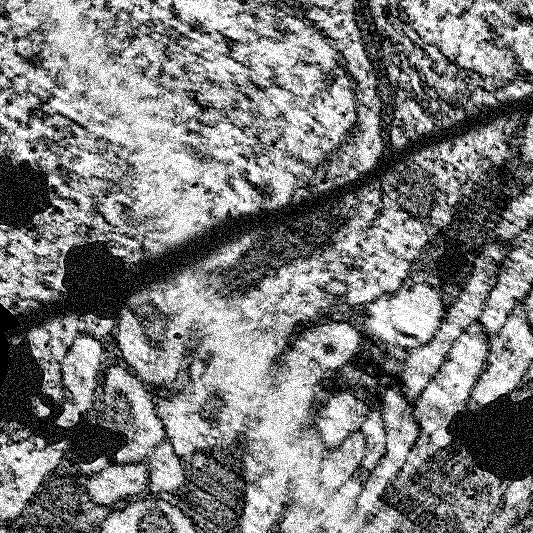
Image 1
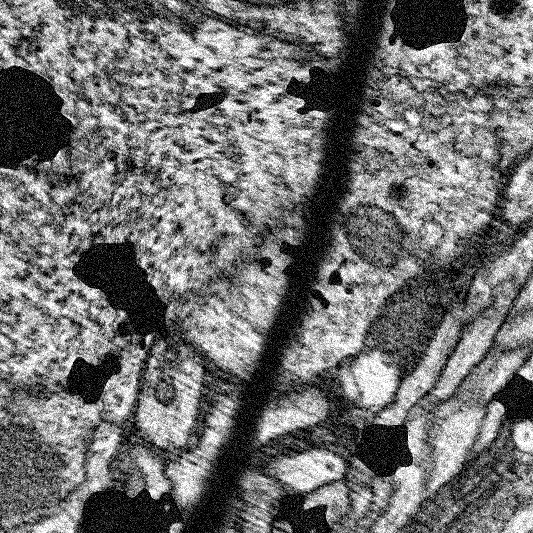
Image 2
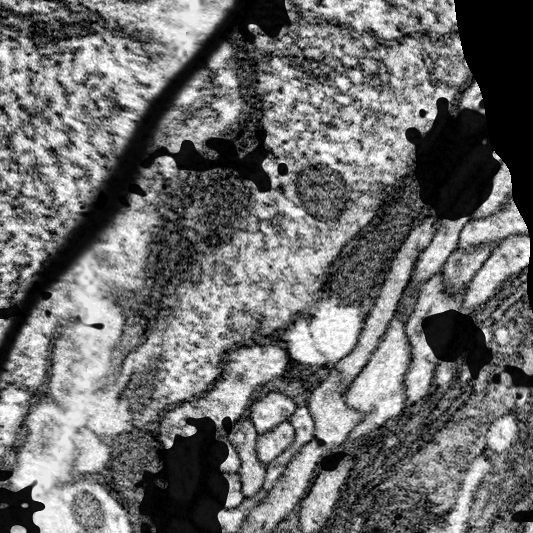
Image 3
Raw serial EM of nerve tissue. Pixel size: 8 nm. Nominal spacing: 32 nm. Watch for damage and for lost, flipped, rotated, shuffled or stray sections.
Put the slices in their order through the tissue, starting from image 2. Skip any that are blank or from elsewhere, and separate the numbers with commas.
2, 1, 3

